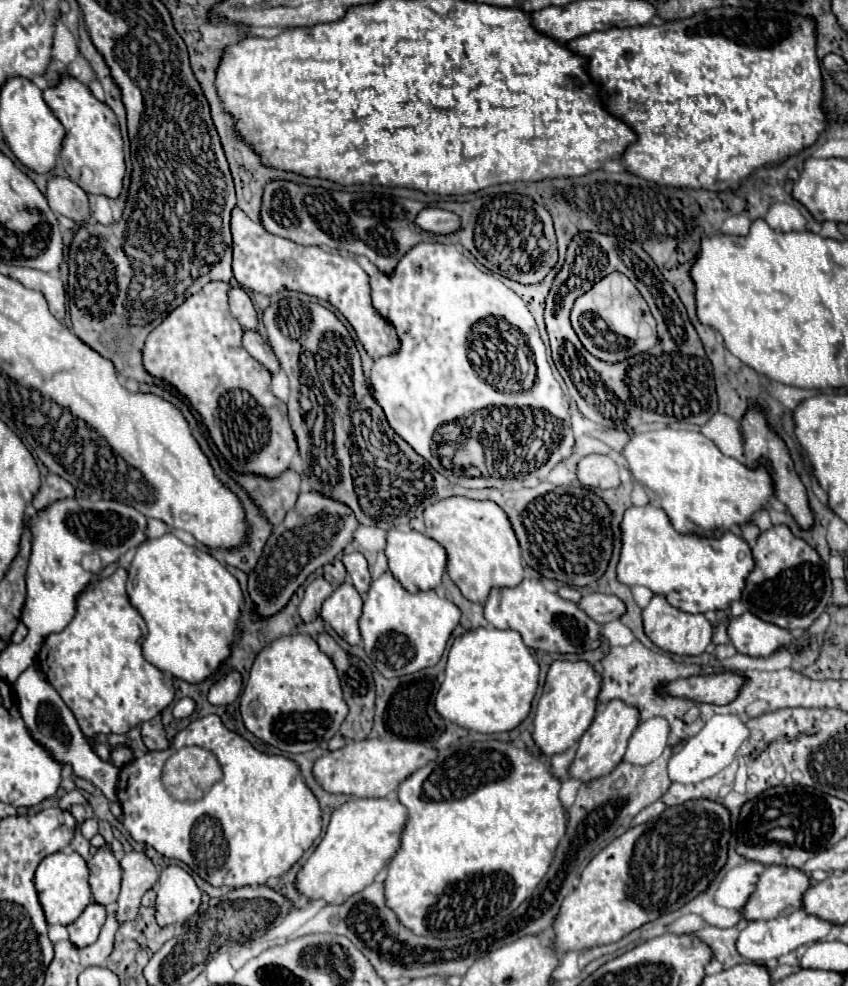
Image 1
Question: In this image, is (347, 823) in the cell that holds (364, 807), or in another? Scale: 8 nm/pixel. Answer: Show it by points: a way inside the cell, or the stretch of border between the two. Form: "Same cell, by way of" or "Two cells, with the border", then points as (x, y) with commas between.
Same cell, by way of (362, 817)

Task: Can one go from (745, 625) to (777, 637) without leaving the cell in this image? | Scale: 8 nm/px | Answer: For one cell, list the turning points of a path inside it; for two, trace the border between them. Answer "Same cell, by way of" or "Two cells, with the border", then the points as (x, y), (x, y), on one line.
Same cell, by way of (762, 638)

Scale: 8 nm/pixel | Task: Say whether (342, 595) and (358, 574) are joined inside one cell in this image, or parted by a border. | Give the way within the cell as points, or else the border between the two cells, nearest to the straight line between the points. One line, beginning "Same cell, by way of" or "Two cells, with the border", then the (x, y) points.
Two cells, with the border (347, 580), (350, 581), (350, 583), (352, 583), (352, 585), (357, 589), (357, 592), (359, 592), (359, 594), (363, 596)

